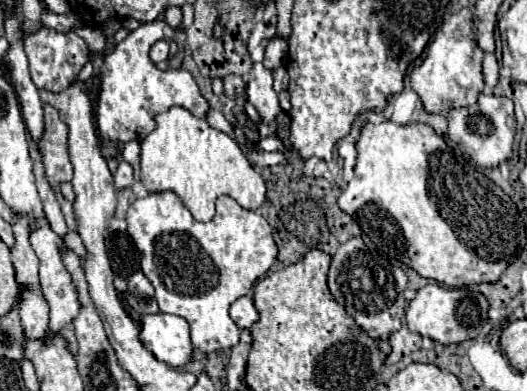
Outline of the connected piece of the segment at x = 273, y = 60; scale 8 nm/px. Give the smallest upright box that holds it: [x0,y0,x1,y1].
[264,37,288,69]

